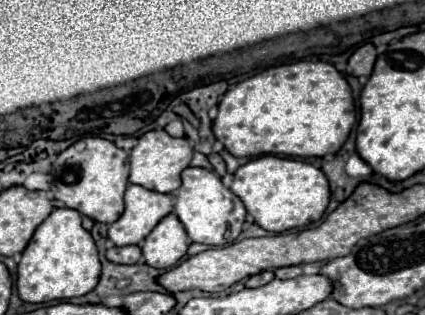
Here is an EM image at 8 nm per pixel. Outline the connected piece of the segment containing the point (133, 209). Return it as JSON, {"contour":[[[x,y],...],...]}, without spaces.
{"contour":[[[129,184],[125,192],[125,212],[117,222],[109,224],[109,238],[115,246],[141,244],[147,234],[171,212],[171,196]]]}

